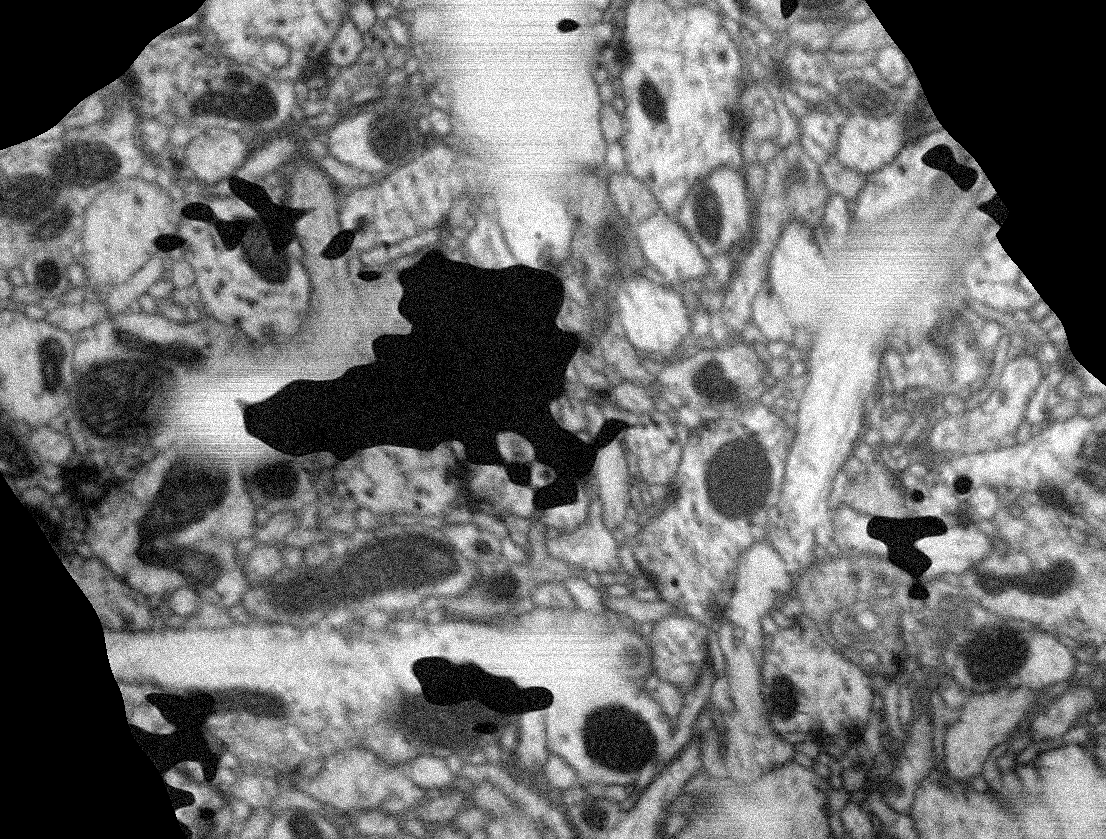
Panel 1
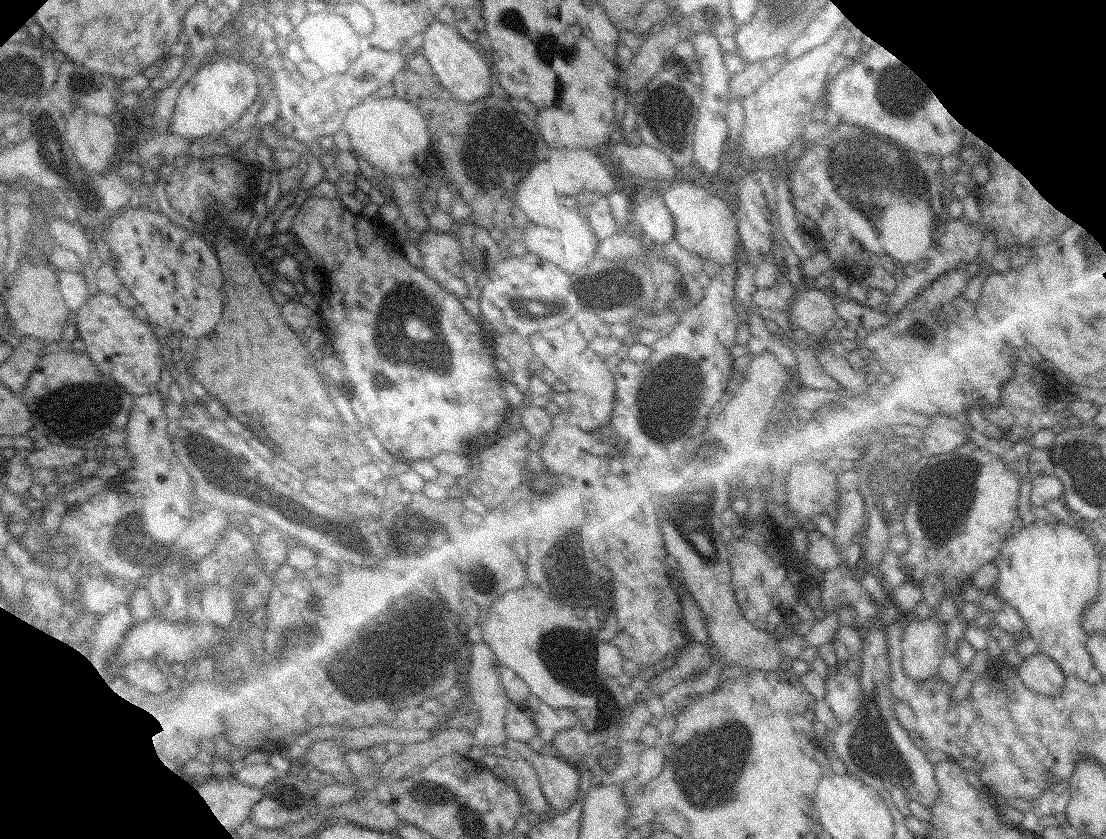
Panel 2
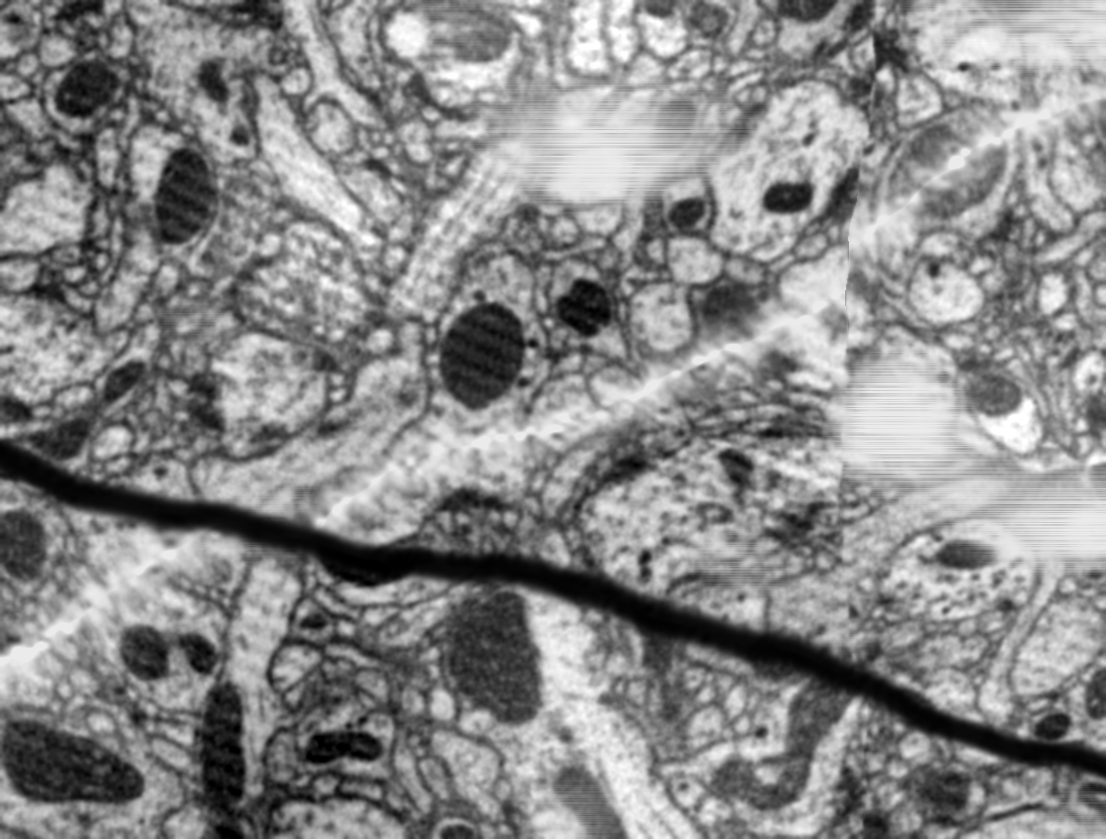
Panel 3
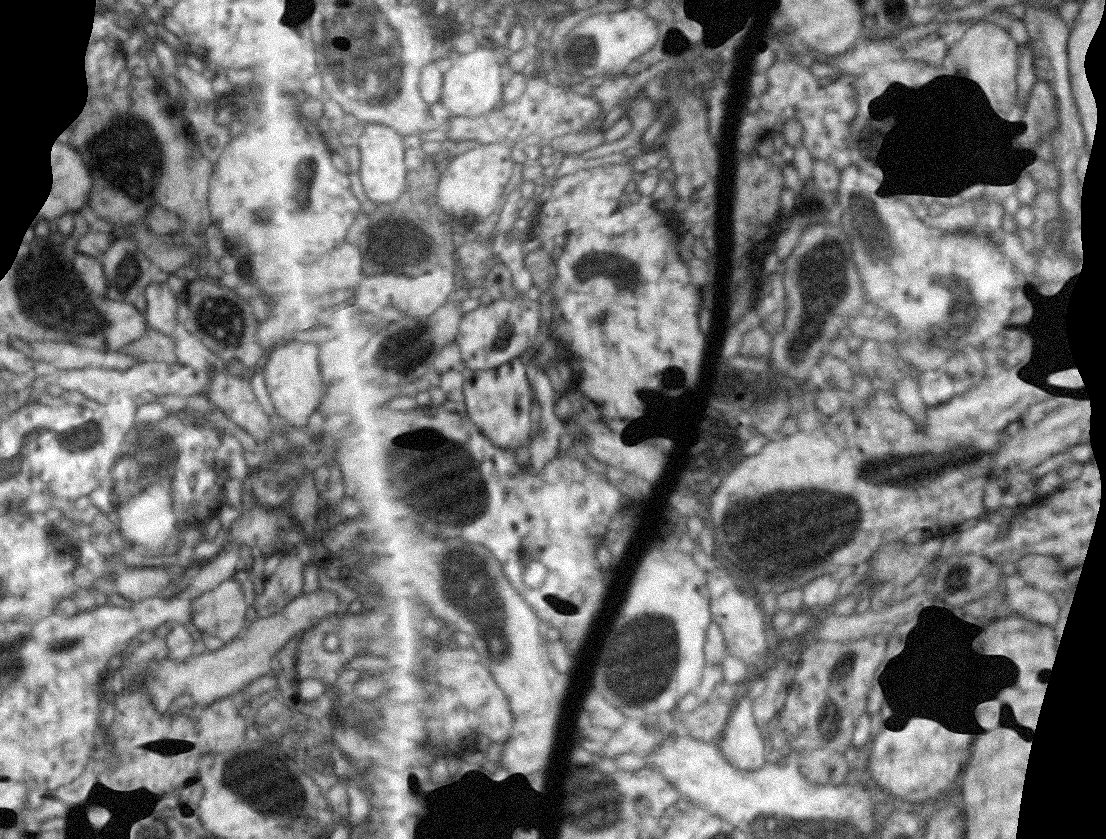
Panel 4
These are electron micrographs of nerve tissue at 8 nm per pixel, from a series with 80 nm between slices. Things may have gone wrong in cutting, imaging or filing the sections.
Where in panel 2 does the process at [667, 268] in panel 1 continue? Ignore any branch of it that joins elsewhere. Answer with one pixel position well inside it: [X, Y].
[568, 171]

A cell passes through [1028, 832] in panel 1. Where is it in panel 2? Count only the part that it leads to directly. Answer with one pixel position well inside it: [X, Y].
[1040, 674]

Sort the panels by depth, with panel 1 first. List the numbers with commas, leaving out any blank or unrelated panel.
1, 3, 4, 2

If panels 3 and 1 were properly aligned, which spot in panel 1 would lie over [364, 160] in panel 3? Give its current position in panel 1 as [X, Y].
[896, 491]

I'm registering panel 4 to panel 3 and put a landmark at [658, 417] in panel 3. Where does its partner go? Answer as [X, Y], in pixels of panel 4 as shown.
[533, 322]

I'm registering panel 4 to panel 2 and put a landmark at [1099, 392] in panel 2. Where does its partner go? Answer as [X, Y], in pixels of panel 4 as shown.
[79, 784]

